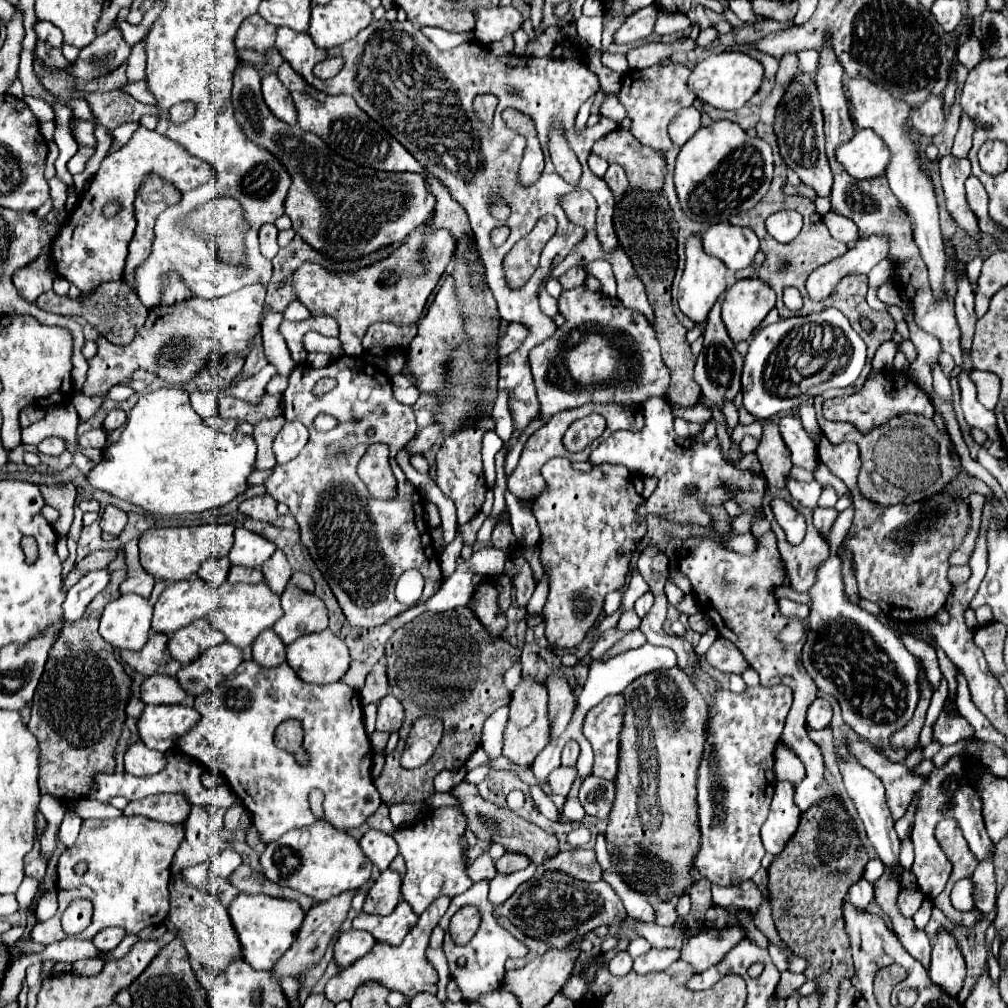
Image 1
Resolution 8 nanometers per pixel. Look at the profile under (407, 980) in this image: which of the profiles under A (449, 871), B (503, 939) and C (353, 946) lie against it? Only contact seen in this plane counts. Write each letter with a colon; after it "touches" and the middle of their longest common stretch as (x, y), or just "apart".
A: touches (433, 900)
B: touches (446, 910)
C: touches (359, 958)

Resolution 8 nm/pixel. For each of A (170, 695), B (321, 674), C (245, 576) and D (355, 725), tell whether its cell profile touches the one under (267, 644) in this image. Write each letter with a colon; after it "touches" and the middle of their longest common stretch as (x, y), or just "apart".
A: apart
B: touches (286, 653)
C: apart
D: touches (267, 667)

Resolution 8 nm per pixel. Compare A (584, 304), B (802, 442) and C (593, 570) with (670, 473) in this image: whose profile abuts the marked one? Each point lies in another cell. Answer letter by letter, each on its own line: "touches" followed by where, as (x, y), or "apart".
A: touches (652, 396)
B: apart
C: touches (616, 464)

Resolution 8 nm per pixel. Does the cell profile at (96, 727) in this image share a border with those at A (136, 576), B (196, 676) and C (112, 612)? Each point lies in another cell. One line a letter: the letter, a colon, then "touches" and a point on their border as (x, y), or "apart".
A: touches (123, 581)
B: apart
C: touches (98, 623)

